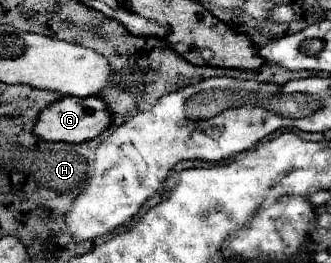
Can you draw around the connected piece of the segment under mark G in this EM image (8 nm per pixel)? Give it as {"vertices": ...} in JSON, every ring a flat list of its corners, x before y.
{"vertices":[[61,97,51,107,45,107,35,123,35,135,45,141,63,141,63,143,85,143,95,139,111,125,111,111,101,97]]}

